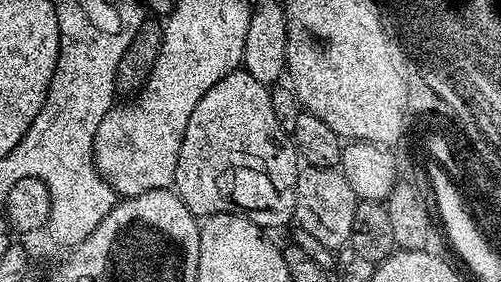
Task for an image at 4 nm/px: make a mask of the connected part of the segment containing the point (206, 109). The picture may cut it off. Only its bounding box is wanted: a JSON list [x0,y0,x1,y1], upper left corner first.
[174,68,301,228]

